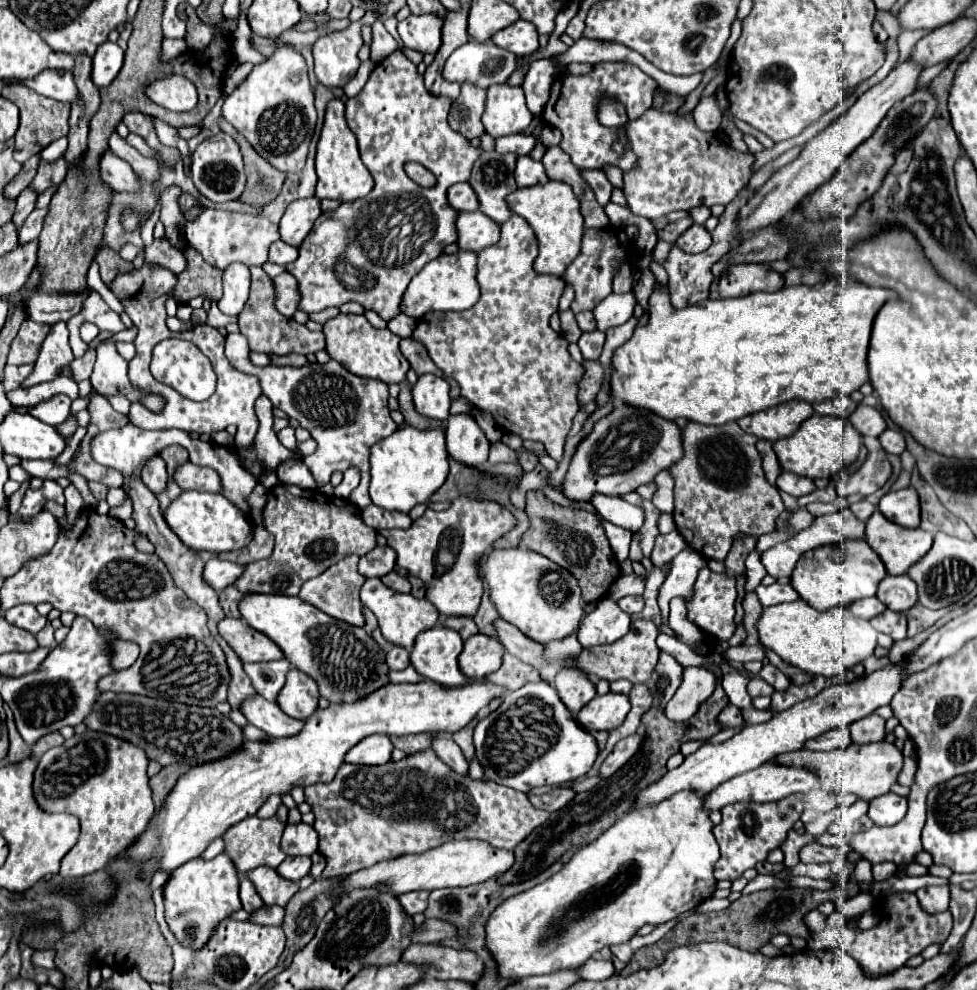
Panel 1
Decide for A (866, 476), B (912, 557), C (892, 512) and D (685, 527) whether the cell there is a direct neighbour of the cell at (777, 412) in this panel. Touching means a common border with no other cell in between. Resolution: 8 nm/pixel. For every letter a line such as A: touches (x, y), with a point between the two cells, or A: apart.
A: apart
B: apart
C: apart
D: touches (746, 432)

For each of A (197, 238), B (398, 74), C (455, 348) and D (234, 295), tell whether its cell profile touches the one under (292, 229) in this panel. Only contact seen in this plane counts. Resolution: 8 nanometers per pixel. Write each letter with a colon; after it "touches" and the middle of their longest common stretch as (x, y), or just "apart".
A: touches (278, 231)
B: touches (310, 231)
C: apart
D: apart

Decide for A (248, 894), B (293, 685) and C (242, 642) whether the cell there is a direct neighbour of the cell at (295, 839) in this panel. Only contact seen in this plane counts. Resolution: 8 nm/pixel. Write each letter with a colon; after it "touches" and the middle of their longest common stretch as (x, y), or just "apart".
A: apart
B: apart
C: apart

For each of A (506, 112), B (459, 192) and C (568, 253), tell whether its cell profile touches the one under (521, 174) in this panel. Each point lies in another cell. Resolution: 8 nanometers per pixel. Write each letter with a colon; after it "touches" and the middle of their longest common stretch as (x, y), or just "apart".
A: apart
B: apart
C: touches (533, 184)

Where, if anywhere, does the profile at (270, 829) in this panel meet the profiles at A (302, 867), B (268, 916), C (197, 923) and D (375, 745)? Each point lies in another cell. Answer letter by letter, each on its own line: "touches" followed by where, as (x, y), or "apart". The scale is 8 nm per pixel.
A: touches (280, 863)
B: apart
C: touches (233, 863)
D: apart

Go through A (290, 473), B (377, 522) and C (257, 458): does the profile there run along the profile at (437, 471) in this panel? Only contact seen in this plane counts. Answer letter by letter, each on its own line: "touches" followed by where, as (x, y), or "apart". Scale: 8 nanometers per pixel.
A: touches (369, 463)
B: touches (389, 510)
C: apart

